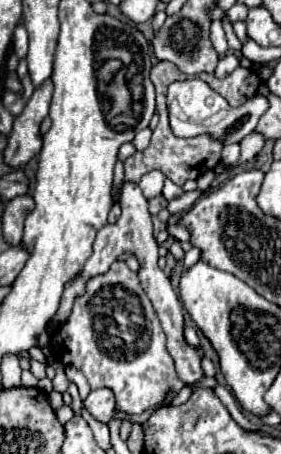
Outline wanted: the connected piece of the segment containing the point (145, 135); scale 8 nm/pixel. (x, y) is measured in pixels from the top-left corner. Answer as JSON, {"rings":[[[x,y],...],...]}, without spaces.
{"rings":[[[149,127],[136,133],[132,141],[133,145],[136,147],[136,150],[143,151],[144,149],[146,149],[146,147],[148,147],[148,145],[150,144],[151,136],[152,130]]]}

